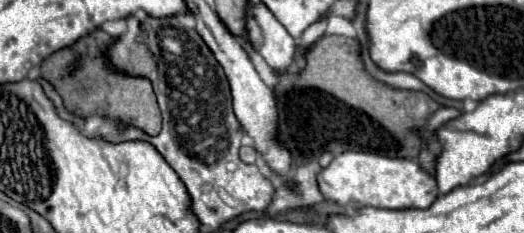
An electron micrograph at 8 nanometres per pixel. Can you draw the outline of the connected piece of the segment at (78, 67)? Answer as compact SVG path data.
M95 30L79 38L75 44L61 48L43 60L43 64L39 66L41 78L47 80L59 92L69 112L81 118L107 116L111 120L117 120L121 128L137 126L149 136L157 136L161 128L161 112L151 82L147 78L131 78L131 76L117 74L117 84L115 84L115 74L107 64L105 56L101 56L101 64L99 64L99 46L105 50L111 42L113 38L103 30Z

